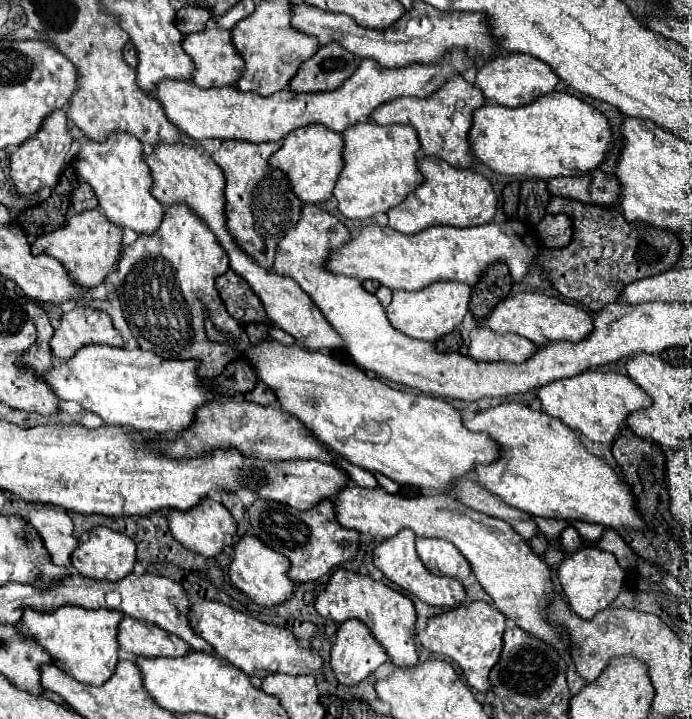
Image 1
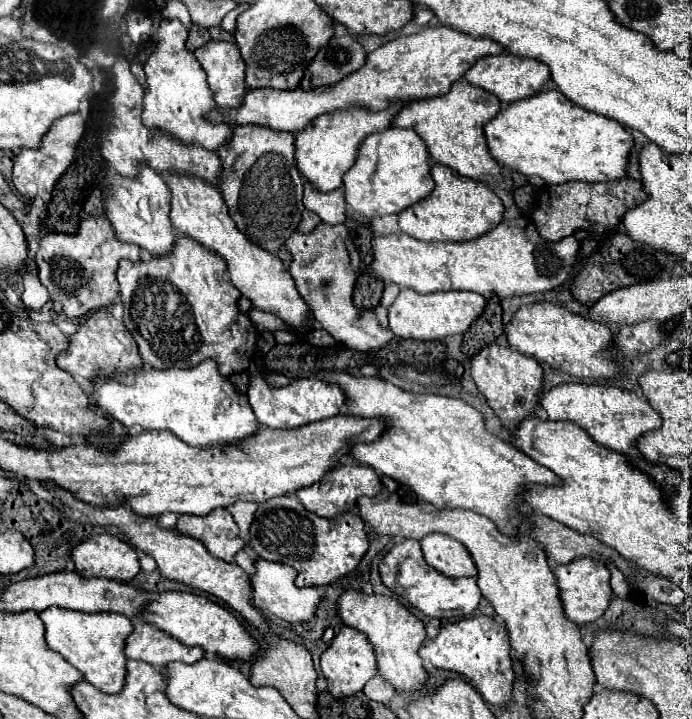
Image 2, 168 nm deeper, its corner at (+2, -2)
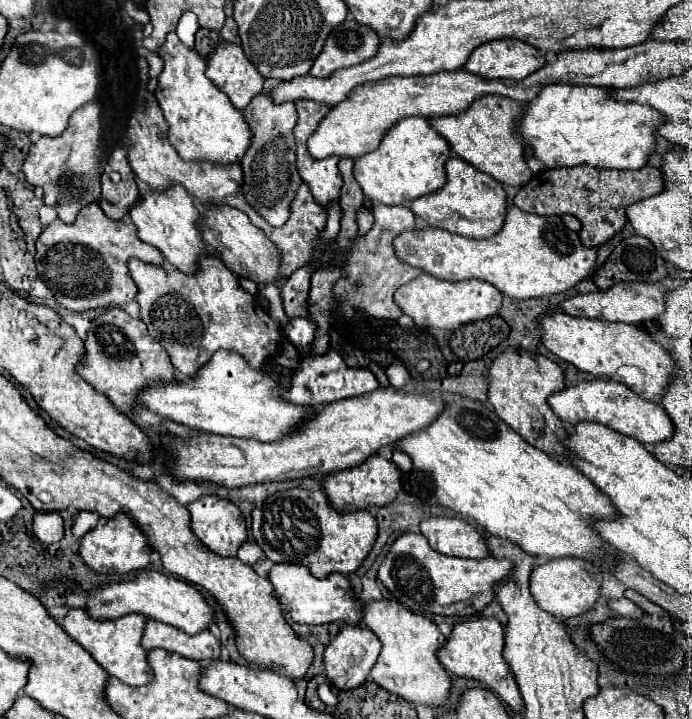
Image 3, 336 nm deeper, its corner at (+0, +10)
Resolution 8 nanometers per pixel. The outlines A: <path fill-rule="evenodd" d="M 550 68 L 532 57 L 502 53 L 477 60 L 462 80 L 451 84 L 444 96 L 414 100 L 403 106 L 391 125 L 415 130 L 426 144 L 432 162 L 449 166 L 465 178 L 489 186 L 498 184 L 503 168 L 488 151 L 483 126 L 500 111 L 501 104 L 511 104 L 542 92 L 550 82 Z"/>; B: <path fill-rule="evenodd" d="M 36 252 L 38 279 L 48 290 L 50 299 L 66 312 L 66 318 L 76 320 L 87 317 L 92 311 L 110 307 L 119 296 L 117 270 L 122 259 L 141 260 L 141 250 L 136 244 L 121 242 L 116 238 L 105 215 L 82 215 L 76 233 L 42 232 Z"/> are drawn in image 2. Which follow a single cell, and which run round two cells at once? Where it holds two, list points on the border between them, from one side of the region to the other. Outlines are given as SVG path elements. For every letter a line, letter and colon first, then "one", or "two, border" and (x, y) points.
A: two, border (463, 79), (489, 91), (501, 102)
B: one

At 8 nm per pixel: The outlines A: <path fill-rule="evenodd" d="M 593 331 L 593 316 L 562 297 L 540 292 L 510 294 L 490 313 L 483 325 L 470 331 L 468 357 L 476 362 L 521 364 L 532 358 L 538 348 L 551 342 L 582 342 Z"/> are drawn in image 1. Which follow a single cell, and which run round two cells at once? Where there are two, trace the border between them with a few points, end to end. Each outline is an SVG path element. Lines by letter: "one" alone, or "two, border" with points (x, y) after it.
A: two, border (484, 323), (495, 333), (515, 333), (526, 337), (537, 348)

